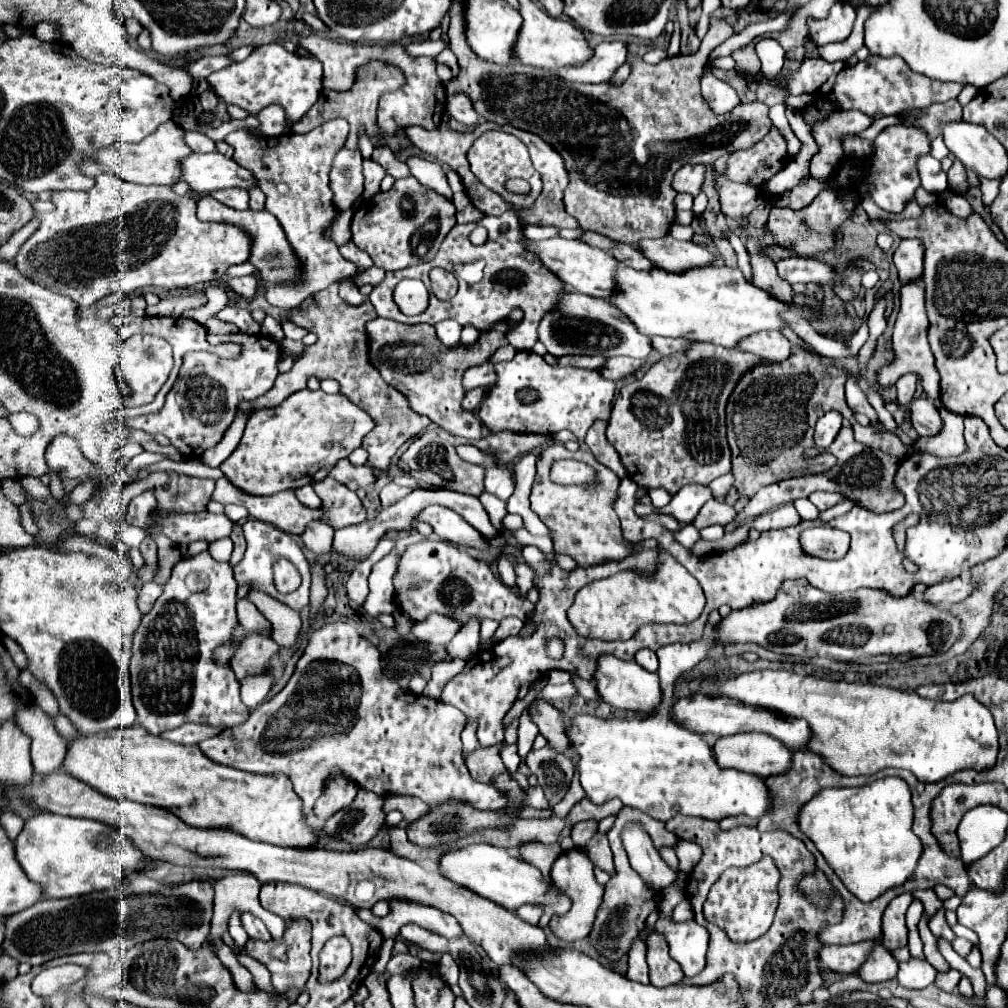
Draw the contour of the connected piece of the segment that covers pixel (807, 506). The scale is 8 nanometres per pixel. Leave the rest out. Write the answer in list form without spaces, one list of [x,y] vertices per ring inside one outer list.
[[[797,499],[795,503],[795,509],[797,513],[801,515],[801,519],[809,519],[809,521],[815,521],[819,517],[819,511],[813,509],[813,503],[809,499]]]

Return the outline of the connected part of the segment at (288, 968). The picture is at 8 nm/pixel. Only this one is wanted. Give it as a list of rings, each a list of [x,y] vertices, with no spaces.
[[[299,919],[299,921],[293,921],[293,925],[285,931],[285,935],[275,941],[255,941],[255,939],[249,939],[247,945],[245,945],[245,953],[251,955],[253,959],[257,959],[259,963],[263,963],[269,973],[271,973],[271,981],[273,981],[273,987],[279,991],[279,993],[285,993],[289,989],[289,985],[297,985],[297,987],[305,987],[307,983],[307,975],[311,971],[311,957],[309,957],[309,951],[311,951],[311,923],[307,919]]]

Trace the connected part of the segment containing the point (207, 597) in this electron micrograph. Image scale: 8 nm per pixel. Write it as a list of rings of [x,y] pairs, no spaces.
[[[209,551],[181,559],[167,581],[163,595],[155,601],[153,609],[143,615],[141,625],[133,639],[131,657],[131,685],[133,705],[137,711],[137,723],[151,735],[177,729],[183,723],[205,723],[213,727],[235,727],[249,717],[247,705],[239,697],[239,683],[229,667],[219,667],[215,649],[221,645],[233,645],[233,631],[237,629],[235,615],[235,587],[233,567],[227,561],[217,561]]]

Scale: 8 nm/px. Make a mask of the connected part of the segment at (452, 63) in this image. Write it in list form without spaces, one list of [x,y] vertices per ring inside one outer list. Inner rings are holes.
[[[444,50],[438,54],[437,57],[435,57],[436,63],[446,63],[448,66],[453,69],[453,75],[454,77],[457,77],[459,74],[459,65],[457,62],[457,58],[453,54],[451,50]]]

